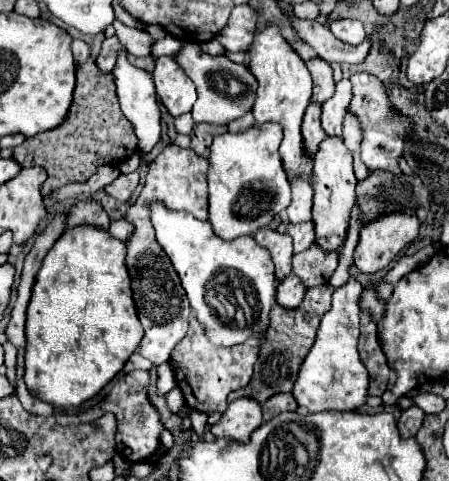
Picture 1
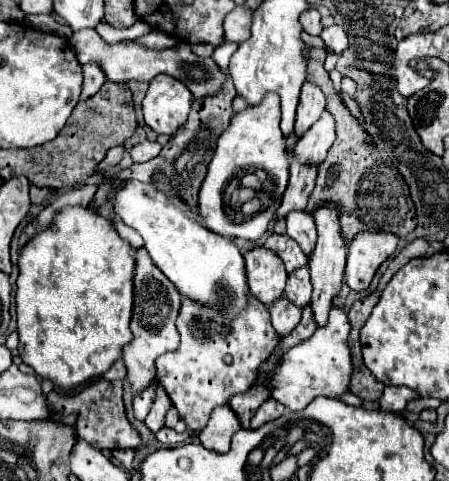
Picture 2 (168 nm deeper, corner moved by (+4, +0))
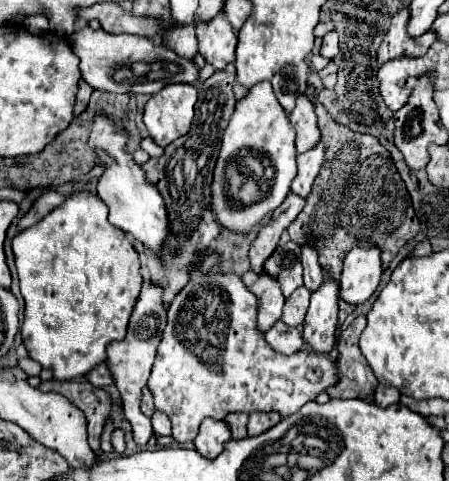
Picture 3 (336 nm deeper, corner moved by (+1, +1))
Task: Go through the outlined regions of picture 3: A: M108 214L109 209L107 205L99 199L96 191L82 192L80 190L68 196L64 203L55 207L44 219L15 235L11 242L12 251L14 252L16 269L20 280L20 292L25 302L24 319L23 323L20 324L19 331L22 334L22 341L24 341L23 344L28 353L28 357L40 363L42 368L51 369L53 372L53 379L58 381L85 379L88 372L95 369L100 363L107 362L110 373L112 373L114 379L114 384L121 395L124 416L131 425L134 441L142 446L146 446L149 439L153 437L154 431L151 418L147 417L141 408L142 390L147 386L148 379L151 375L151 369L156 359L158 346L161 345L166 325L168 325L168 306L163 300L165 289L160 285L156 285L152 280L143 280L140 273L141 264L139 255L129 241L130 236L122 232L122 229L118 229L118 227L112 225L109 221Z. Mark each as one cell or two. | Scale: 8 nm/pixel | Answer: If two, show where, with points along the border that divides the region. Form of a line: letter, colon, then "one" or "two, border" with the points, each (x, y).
A: two, border (143, 280), (130, 313), (125, 335), (120, 339), (112, 341), (106, 348), (107, 361)

